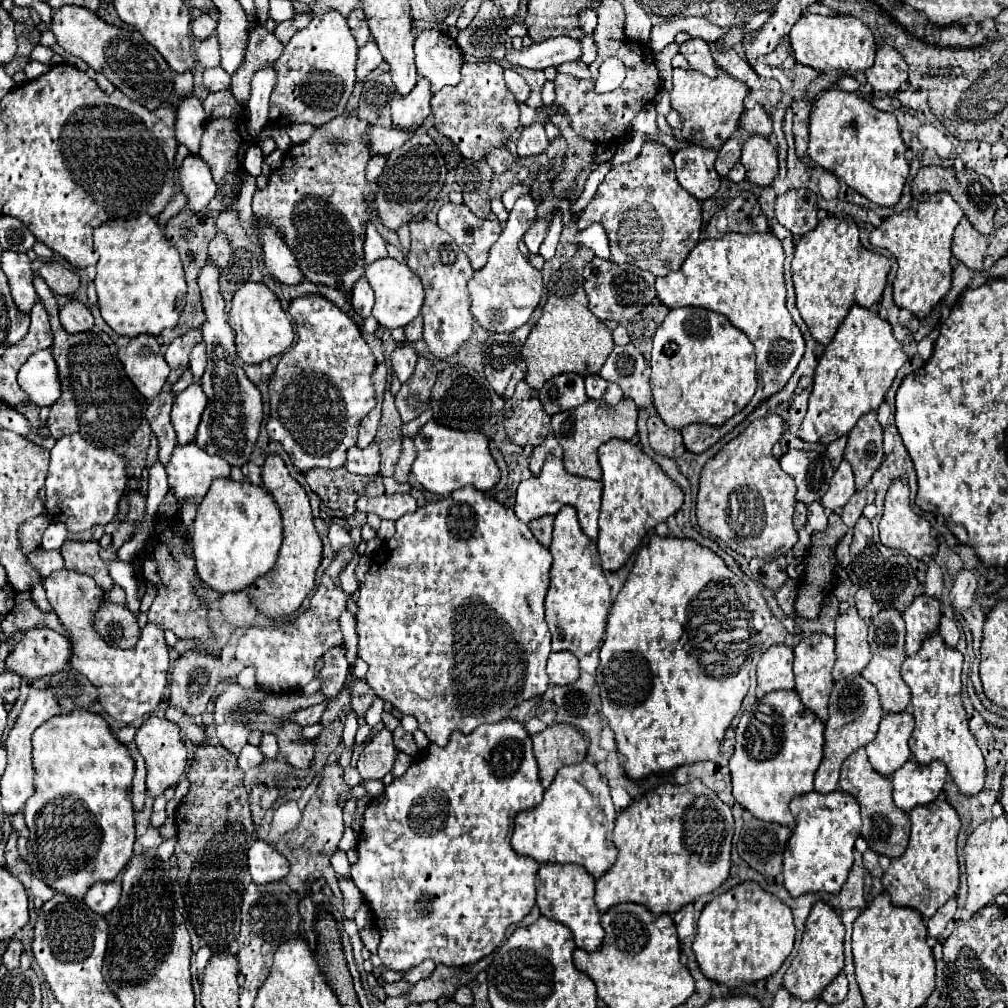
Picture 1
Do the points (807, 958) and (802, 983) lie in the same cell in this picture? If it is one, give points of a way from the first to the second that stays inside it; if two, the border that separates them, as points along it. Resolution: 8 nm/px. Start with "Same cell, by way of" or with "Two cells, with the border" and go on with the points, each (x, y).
Same cell, by way of (801, 971)

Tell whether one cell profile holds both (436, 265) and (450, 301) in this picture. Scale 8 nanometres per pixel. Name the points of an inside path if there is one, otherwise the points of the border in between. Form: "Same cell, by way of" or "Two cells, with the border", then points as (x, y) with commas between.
Same cell, by way of (443, 283)

